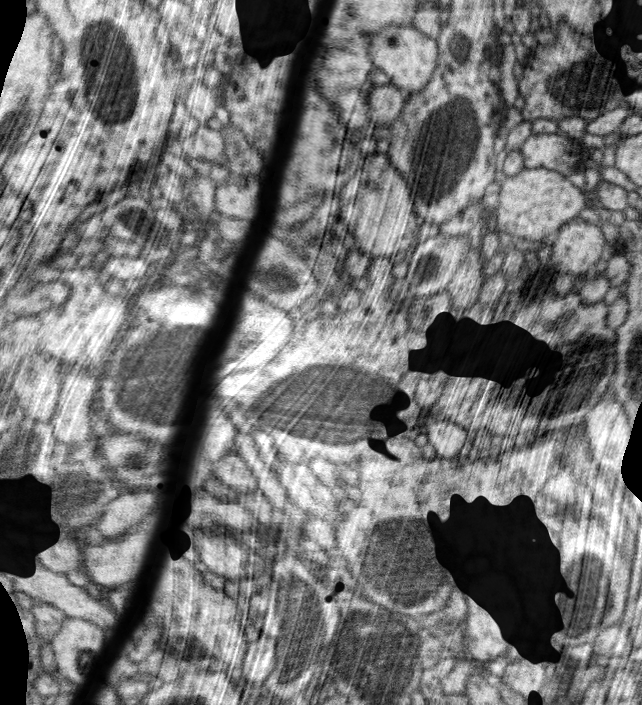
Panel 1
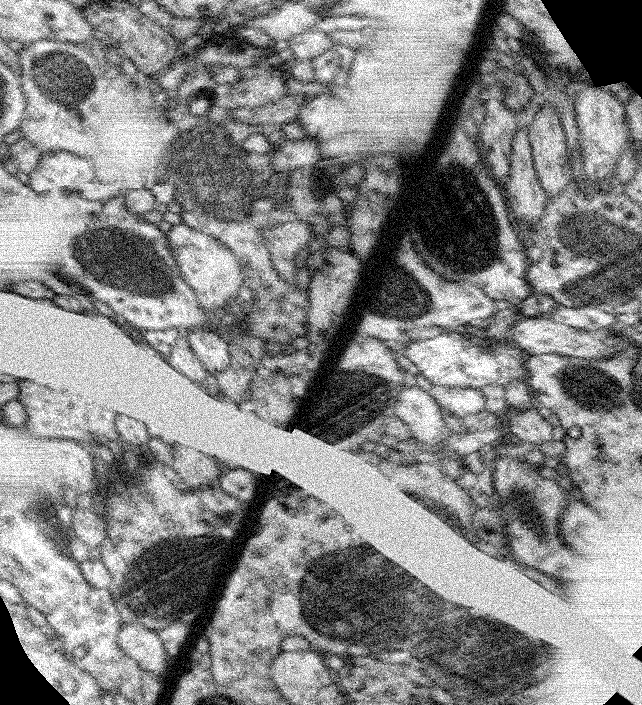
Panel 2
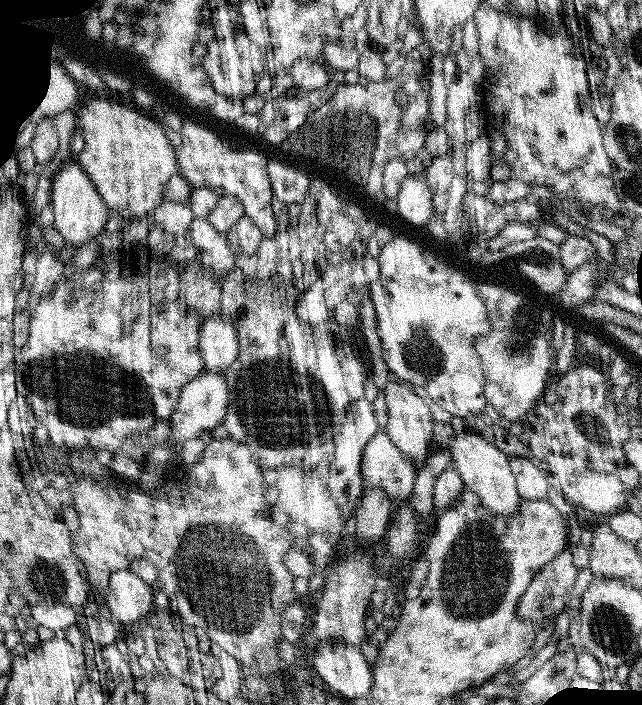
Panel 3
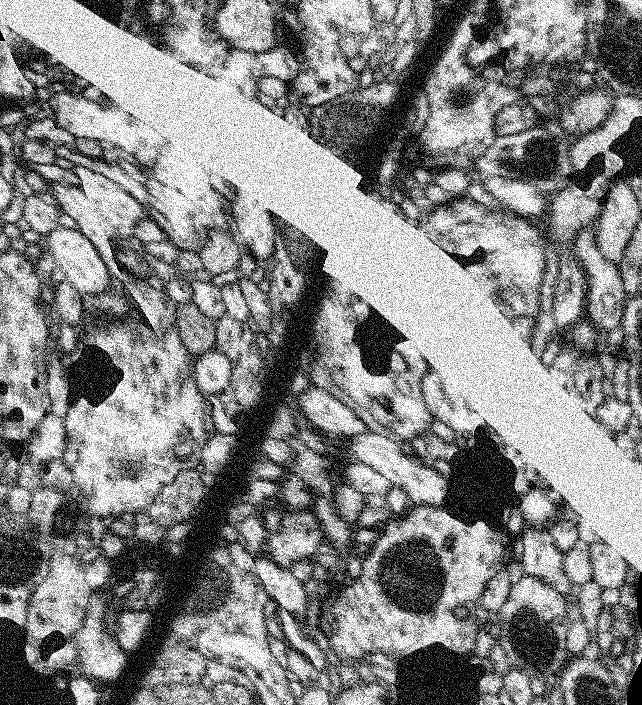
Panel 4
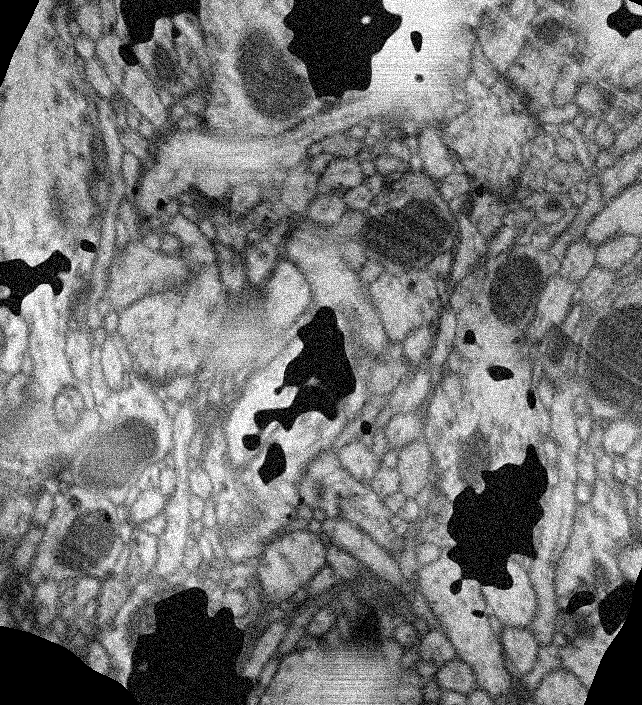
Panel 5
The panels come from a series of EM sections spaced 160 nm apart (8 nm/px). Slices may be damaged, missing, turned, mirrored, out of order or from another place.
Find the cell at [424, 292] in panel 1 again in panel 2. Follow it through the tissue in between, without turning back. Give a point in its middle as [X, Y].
[211, 351]

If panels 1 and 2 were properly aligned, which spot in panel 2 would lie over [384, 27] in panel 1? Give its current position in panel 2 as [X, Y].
[72, 147]

